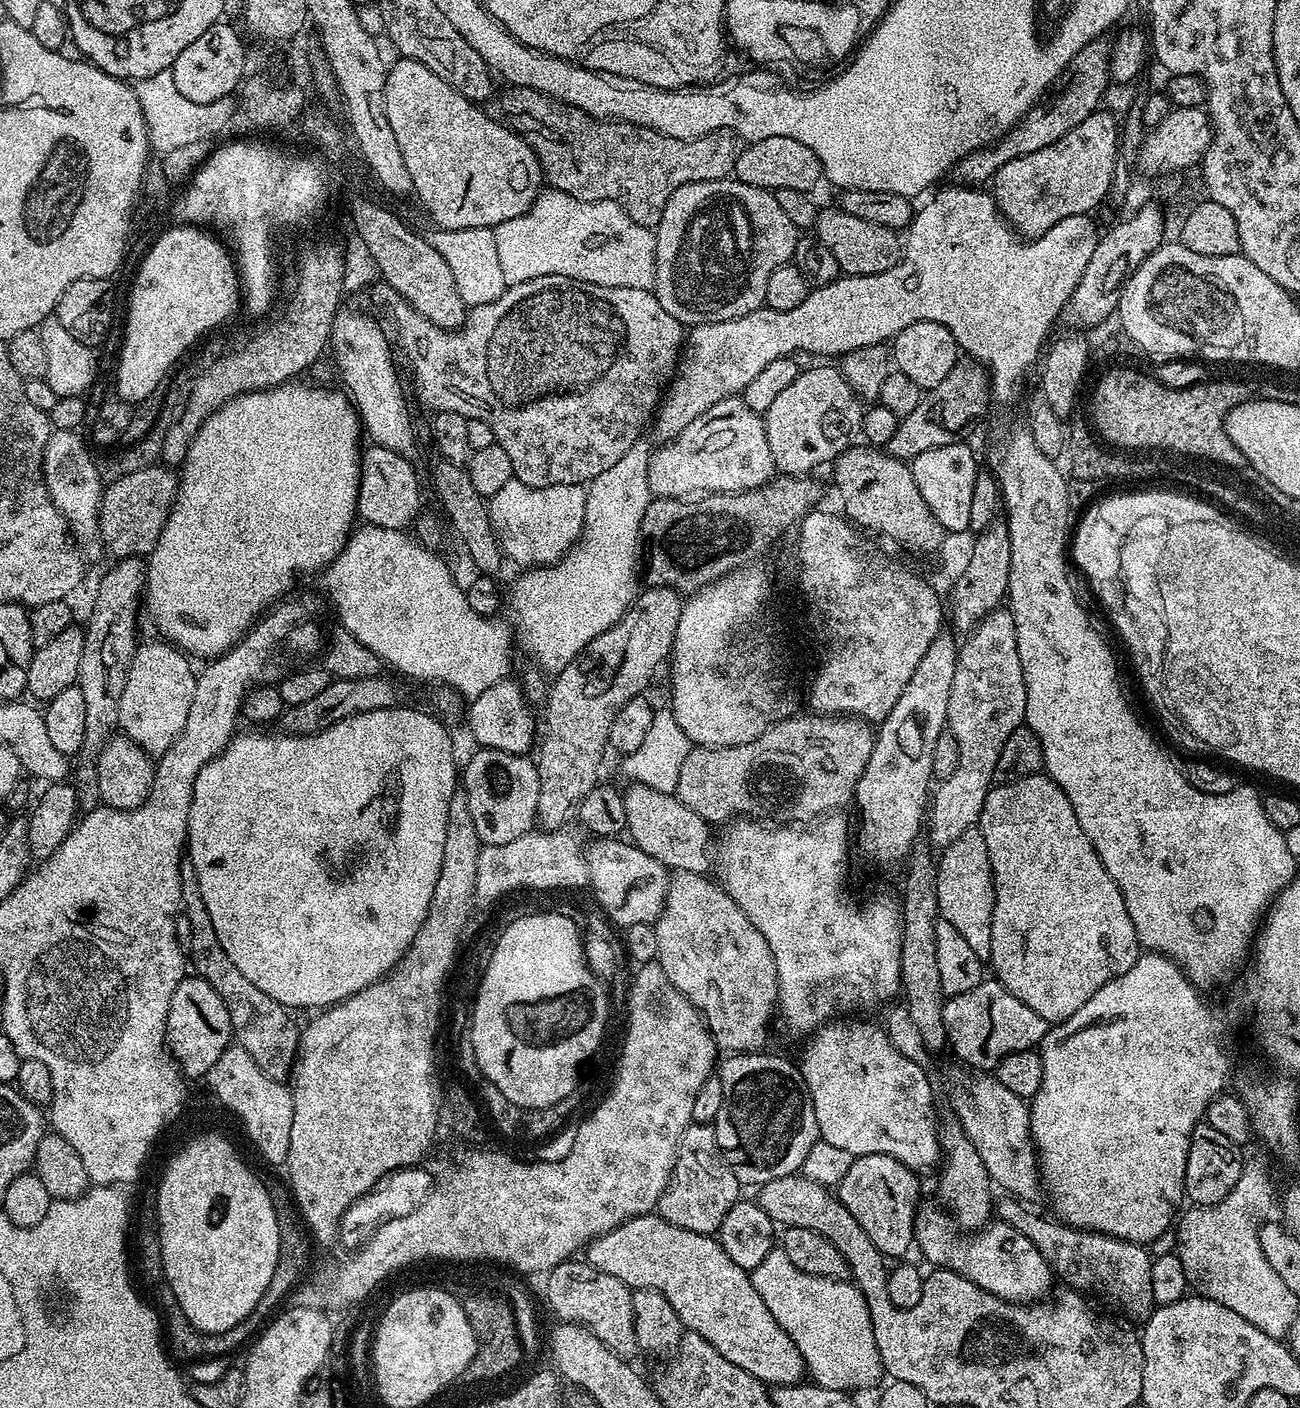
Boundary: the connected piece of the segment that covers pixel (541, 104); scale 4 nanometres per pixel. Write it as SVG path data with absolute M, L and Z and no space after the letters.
M511 86L503 89L505 92L497 91L492 99L487 101L486 111L490 118L494 118L499 124L504 124L514 134L518 134L531 148L538 158L540 170L543 179L547 181L551 187L557 188L559 192L570 194L579 200L609 200L614 202L626 214L630 214L630 218L634 218L634 222L638 222L638 226L646 226L655 229L658 221L662 218L662 210L666 206L666 202L670 198L670 194L674 194L674 190L678 190L678 186L689 184L690 182L702 182L703 180L727 180L735 173L736 163L738 162L738 154L742 154L746 141L736 132L731 132L729 128L722 130L714 130L710 134L706 134L702 138L694 138L693 140L683 140L682 138L670 138L661 132L655 132L649 128L642 126L634 126L627 124L621 120L598 120L596 117L586 114L582 110L578 110L574 106L570 106L566 102L558 102L554 98L550 98L546 94L542 94L538 90L530 90L529 88L514 88Z

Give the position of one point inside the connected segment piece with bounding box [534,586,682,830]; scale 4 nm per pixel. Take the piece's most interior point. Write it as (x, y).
(619, 664)

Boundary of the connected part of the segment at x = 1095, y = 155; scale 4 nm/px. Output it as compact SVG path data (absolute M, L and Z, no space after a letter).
M1097 110L1082 122L1082 126L1074 126L1070 134L1062 134L1058 142L1050 146L1042 146L1042 150L1034 150L1034 154L1022 154L1006 166L997 170L994 177L994 195L1001 213L1019 235L1035 238L1046 234L1050 226L1058 226L1062 218L1074 218L1095 213L1095 208L1113 191L1112 179L1116 160L1116 148L1119 146L1120 129L1118 120L1112 112Z

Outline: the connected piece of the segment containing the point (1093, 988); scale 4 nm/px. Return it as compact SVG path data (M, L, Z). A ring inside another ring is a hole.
M1047 774L1000 782L989 788L978 827L986 842L986 850L990 854L990 870L994 878L994 918L990 926L991 971L993 968L996 971L993 972L995 979L1000 981L1007 992L1014 994L1018 1002L1030 1006L1030 1010L1034 1010L1038 1018L1047 1020L1049 1025L1060 1024L1066 1018L1070 1018L1074 1010L1079 1010L1085 1002L1090 1002L1090 998L1094 998L1094 994L1098 994L1098 990L1102 990L1106 982L1126 974L1126 970L1130 970L1130 966L1134 966L1136 959L1142 955L1136 937L1136 927L1134 922L1130 922L1130 914L1126 914L1126 902L1122 898L1122 890L1118 890L1114 878L1106 874L1106 866L1102 866L1102 858L1098 858L1090 838L1086 838L1086 830L1078 826L1078 818L1070 806L1070 798L1066 798L1066 794Z

